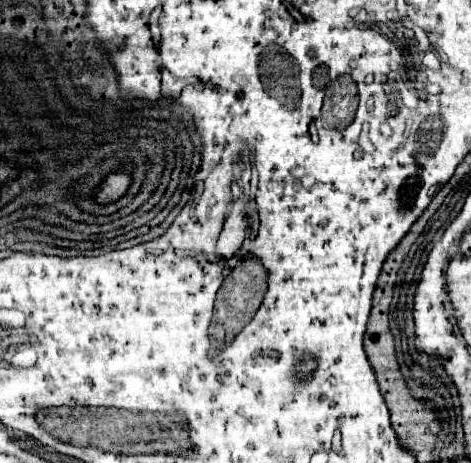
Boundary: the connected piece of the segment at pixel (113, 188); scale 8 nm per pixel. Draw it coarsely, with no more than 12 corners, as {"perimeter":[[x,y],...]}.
{"perimeter":[[111,173],[97,191],[99,203],[109,203],[125,195],[129,175]]}

